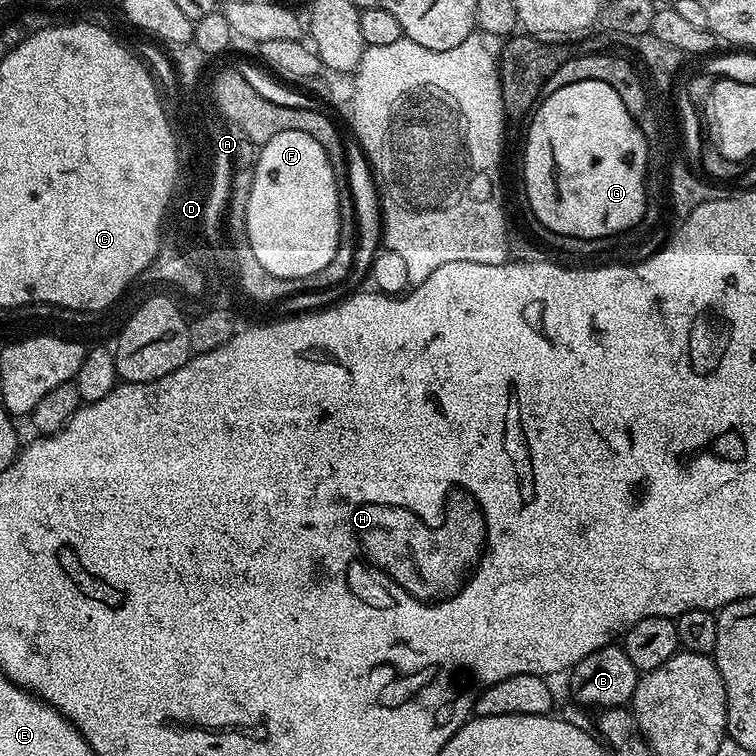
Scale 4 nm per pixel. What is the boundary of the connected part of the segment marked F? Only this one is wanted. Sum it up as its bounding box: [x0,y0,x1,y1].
[245,130,340,280]

